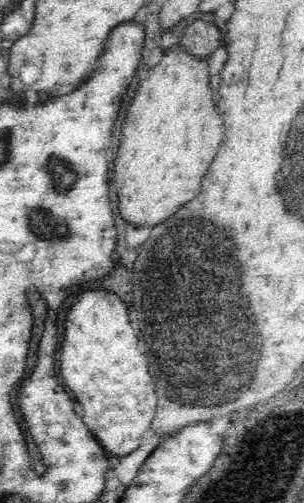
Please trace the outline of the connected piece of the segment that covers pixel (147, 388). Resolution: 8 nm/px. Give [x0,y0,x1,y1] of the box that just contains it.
[61,290,157,460]

